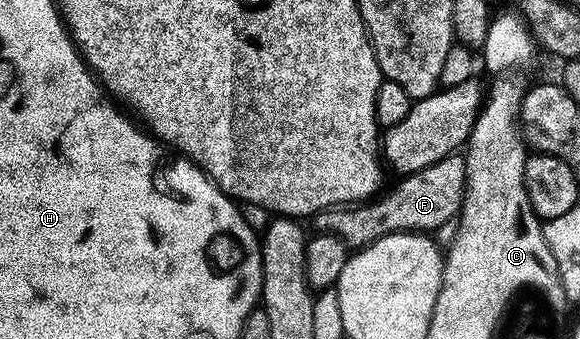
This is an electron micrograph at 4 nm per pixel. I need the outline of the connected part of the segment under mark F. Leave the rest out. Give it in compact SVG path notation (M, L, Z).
M455 156L440 160L440 164L424 168L424 172L403 177L399 182L402 182L399 186L394 186L391 190L389 187L385 193L371 201L323 210L313 219L313 229L342 238L354 252L367 250L380 240L397 234L433 235L461 215L462 206L466 203L468 184L466 159Z

